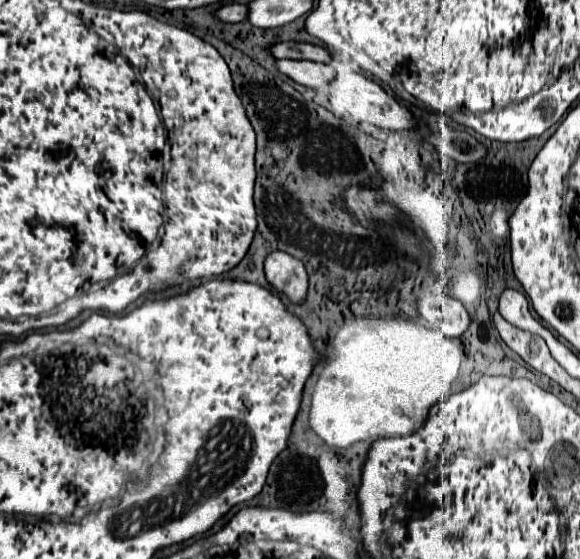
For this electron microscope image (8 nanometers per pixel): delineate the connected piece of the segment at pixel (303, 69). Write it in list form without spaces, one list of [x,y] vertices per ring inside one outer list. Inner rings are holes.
[[[276,60],[278,72],[306,88],[324,88],[334,78],[334,66],[312,60]]]

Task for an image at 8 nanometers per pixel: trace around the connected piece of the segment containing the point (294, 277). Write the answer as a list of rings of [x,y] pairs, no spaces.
[[[274,250],[264,260],[264,272],[268,282],[278,292],[284,292],[292,302],[304,300],[308,290],[308,274],[298,258],[282,250]]]

